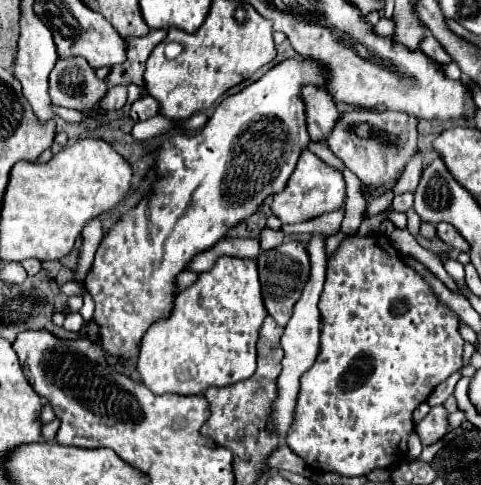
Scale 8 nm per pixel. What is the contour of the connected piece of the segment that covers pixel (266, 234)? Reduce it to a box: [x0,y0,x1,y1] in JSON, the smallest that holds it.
[260,229,284,251]

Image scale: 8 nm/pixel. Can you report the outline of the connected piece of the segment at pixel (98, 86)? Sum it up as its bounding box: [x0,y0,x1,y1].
[50,57,106,111]

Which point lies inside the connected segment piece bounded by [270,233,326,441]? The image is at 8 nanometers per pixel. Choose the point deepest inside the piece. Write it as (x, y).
(300, 340)

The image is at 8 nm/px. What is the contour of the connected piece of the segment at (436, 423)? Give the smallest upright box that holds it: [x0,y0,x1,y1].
[416,413,448,447]

